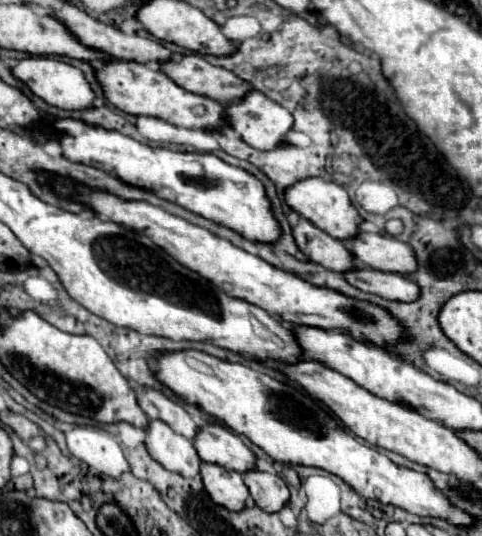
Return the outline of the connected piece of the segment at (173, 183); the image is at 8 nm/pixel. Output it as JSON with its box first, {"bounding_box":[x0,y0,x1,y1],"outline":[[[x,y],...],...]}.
{"bounding_box":[49,119,281,243],"outline":[[[49,119],[49,127],[61,133],[63,155],[71,161],[107,171],[125,183],[153,191],[157,197],[185,207],[213,223],[233,229],[247,241],[275,243],[281,237],[281,225],[275,219],[271,201],[263,183],[241,167],[221,161],[213,153],[181,153],[171,149],[151,149],[119,131],[107,131],[75,119]]]}

